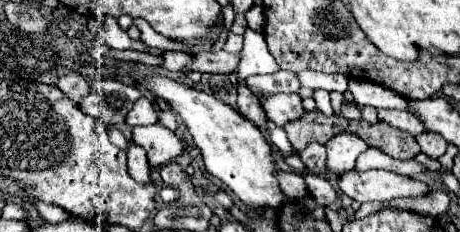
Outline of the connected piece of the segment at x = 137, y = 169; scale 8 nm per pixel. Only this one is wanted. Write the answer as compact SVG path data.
M132 144L126 154L128 154L128 172L130 172L130 176L140 184L150 184L152 182L152 176L150 176L152 172L150 172L150 164L146 160L144 148Z

